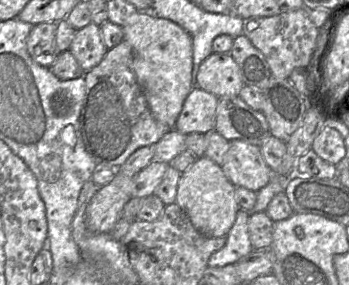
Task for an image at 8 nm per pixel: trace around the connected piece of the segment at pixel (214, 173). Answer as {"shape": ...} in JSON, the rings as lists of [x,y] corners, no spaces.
{"shape":[[[207,157],[197,158],[185,172],[181,173],[176,203],[188,215],[197,231],[212,238],[228,235],[240,209],[235,186],[226,177],[221,166]]]}

